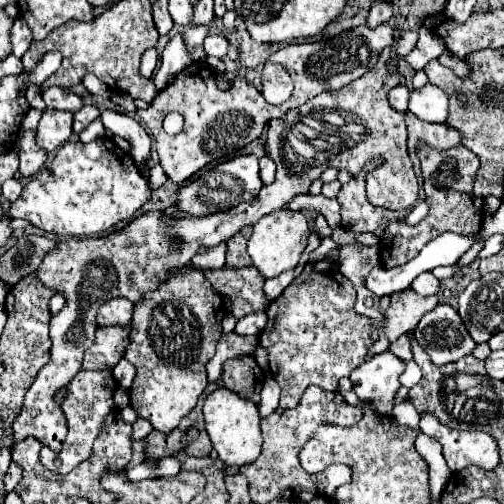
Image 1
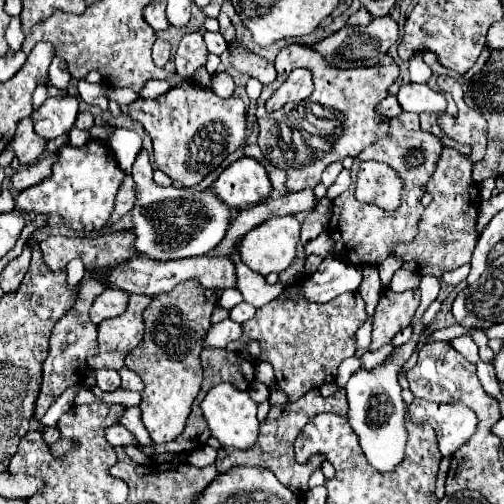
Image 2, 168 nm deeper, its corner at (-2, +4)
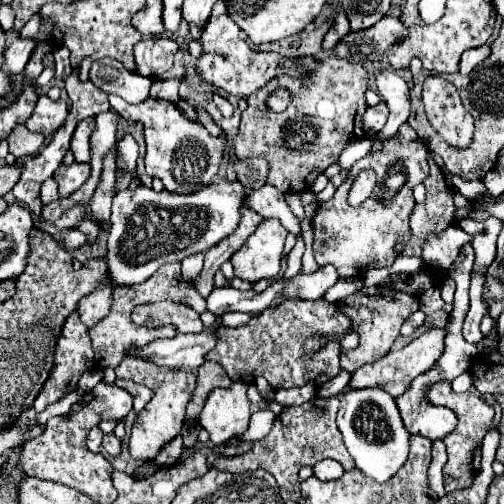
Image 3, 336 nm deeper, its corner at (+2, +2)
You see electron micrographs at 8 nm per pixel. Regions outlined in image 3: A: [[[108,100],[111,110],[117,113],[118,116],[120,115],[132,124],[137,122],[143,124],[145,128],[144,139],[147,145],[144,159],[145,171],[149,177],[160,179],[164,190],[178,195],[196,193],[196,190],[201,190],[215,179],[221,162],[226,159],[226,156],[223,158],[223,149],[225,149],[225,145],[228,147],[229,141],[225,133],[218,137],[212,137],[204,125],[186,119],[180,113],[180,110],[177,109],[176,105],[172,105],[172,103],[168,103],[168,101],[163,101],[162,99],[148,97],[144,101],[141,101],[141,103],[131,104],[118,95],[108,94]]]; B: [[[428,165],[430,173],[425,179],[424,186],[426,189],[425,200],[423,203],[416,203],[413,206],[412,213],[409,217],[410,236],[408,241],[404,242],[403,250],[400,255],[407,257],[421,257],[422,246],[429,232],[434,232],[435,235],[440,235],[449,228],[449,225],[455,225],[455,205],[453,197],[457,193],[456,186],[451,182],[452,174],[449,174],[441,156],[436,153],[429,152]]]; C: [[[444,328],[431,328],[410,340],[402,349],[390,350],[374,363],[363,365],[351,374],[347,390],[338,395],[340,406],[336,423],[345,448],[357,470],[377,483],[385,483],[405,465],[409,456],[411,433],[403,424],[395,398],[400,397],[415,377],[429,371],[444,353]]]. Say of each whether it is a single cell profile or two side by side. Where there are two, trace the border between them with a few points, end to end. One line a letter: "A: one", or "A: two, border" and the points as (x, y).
A: one
B: one
C: two, border (347, 389), (375, 386), (384, 389), (394, 398)

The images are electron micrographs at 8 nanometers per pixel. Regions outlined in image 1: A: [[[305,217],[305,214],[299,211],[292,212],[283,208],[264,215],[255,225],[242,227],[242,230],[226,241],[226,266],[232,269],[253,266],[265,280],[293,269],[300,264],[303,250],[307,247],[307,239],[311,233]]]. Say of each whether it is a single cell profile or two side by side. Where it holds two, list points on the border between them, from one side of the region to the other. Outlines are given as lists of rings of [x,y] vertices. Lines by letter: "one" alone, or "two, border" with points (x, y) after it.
A: two, border (252, 226), (252, 233), (246, 242), (246, 253), (250, 258), (250, 265)

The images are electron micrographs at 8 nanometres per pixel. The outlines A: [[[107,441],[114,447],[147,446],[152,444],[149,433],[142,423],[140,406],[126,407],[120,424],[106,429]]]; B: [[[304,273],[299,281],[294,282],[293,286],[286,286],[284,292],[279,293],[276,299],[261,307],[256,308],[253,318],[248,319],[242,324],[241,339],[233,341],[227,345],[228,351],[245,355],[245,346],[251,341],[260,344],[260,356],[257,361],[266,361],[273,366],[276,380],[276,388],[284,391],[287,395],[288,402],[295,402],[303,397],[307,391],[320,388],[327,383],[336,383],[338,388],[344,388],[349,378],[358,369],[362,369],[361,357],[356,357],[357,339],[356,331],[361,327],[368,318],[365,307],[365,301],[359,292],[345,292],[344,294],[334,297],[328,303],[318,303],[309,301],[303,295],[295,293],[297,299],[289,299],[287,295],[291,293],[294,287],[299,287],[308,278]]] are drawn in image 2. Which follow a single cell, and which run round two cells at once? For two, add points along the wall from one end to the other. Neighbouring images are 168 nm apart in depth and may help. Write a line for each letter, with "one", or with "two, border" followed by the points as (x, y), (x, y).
A: two, border (119, 424), (125, 426), (140, 444)
B: two, border (354, 356), (348, 356), (338, 366), (334, 382)

